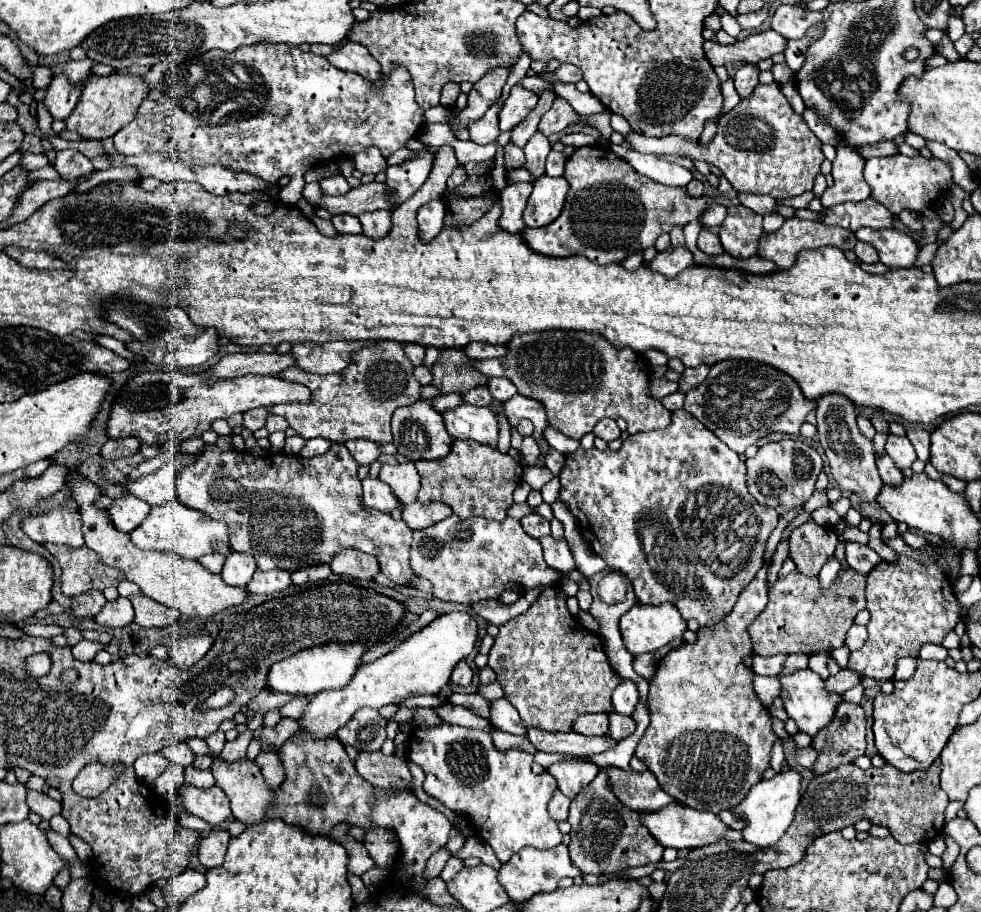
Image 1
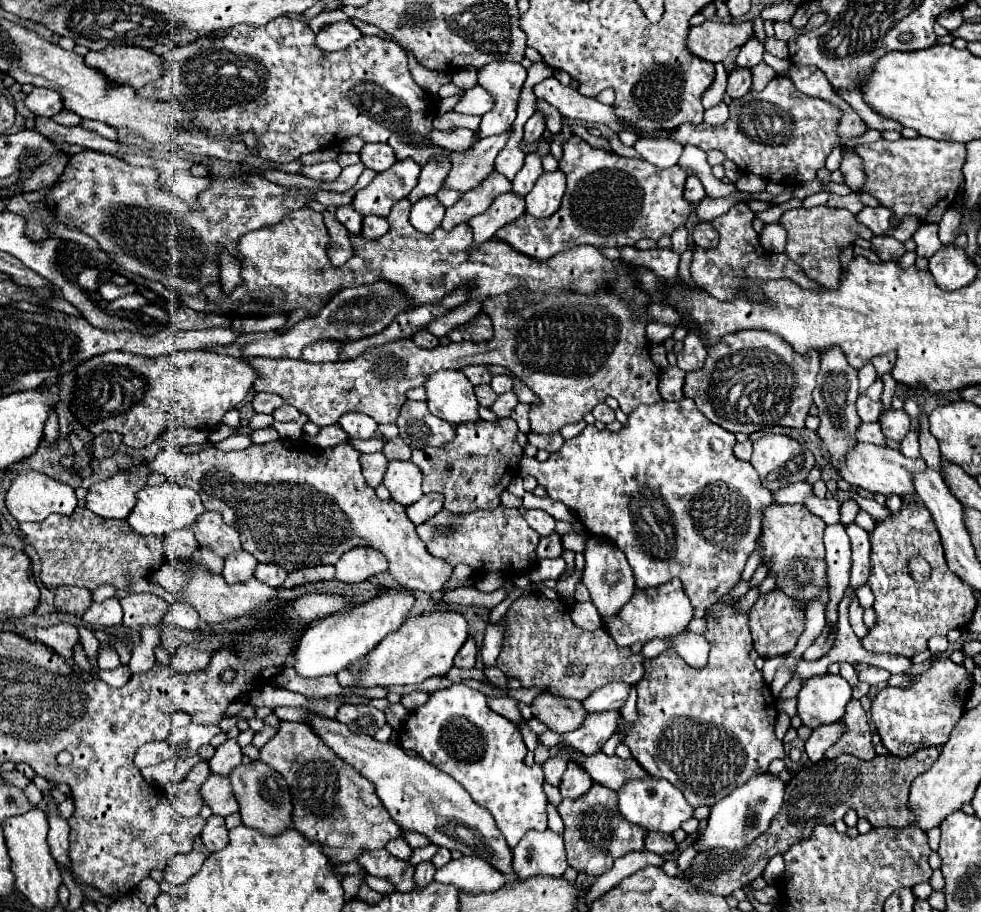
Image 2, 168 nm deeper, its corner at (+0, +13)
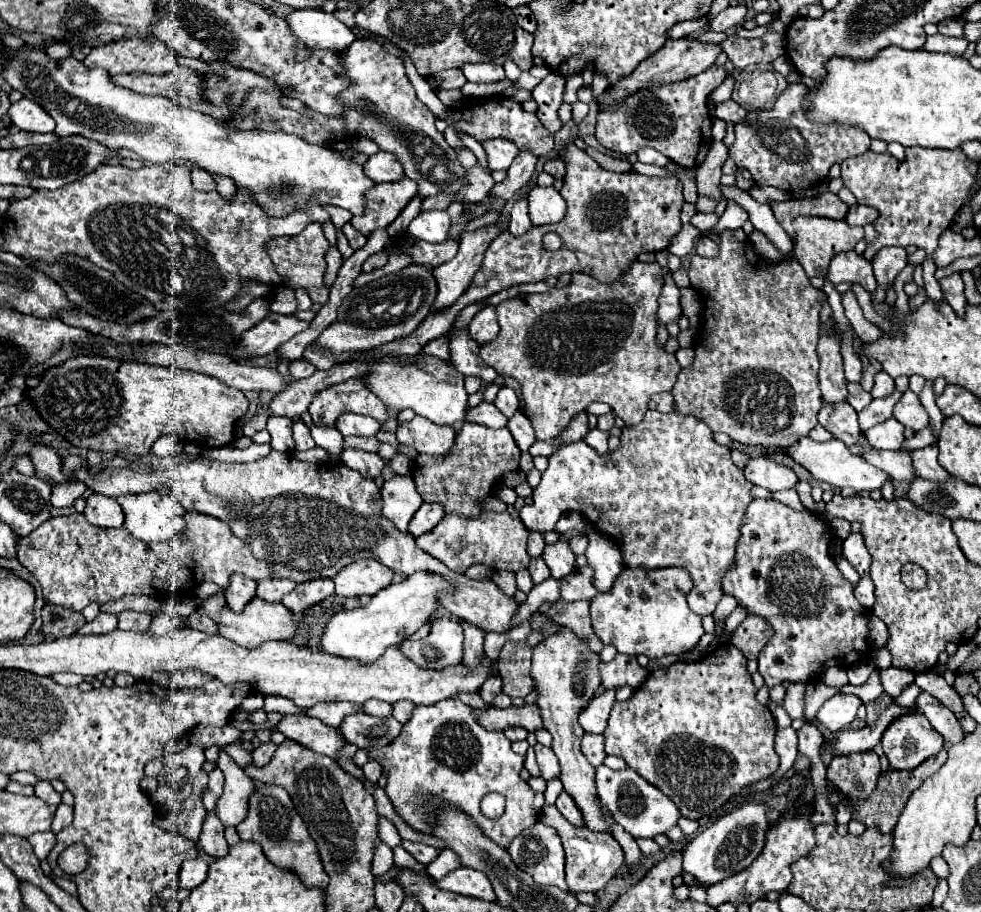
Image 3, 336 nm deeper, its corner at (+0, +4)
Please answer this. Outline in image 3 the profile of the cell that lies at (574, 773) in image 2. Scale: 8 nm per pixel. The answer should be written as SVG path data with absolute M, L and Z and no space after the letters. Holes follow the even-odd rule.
M565 790L559 794L557 798L557 810L575 826L581 826L581 810L577 810L577 804L573 802L573 798L569 798L569 794L565 794Z

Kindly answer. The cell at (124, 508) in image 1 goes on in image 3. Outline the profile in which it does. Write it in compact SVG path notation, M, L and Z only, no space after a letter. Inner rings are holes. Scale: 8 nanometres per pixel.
M91 494L87 498L87 506L83 514L93 526L101 526L101 528L121 528L125 520L119 502L115 498L101 494Z

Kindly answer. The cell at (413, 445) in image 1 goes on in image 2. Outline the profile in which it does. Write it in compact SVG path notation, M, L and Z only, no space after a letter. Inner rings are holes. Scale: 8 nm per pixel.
M407 401L397 417L399 437L411 447L441 447L455 437L455 427L429 413L425 401Z

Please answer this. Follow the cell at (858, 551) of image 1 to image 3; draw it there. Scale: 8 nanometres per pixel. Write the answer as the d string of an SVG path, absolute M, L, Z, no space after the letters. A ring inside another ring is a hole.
M851 532L845 540L843 540L843 556L849 560L849 564L857 570L857 574L861 578L869 576L869 566L871 566L871 556L867 554L865 542L861 534Z

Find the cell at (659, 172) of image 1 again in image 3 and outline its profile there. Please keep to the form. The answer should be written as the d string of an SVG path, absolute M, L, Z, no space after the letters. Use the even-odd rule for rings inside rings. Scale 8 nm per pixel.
M641 148L641 150L637 152L637 156L639 156L639 162L655 164L655 166L661 166L661 168L665 168L667 164L671 164L671 160L669 160L665 154L661 154L661 152L653 150L653 148Z

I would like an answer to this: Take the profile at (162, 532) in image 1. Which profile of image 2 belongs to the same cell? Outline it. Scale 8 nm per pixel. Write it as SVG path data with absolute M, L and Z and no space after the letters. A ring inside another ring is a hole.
M165 481L157 487L145 485L137 493L137 503L127 517L127 523L131 525L133 531L137 531L141 535L165 535L175 529L191 527L193 521L197 519L197 515L201 515L203 511L205 511L205 507L201 505L197 491L193 491L189 487L179 487L177 483L171 483L171 481Z

